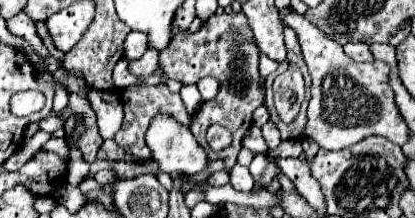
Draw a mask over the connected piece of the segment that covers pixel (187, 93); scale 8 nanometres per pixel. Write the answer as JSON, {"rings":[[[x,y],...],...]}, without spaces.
{"rings":[[[183,85],[183,89],[181,89],[181,99],[185,101],[185,107],[189,109],[191,115],[193,115],[193,113],[199,109],[199,105],[203,103],[197,85]]]}

